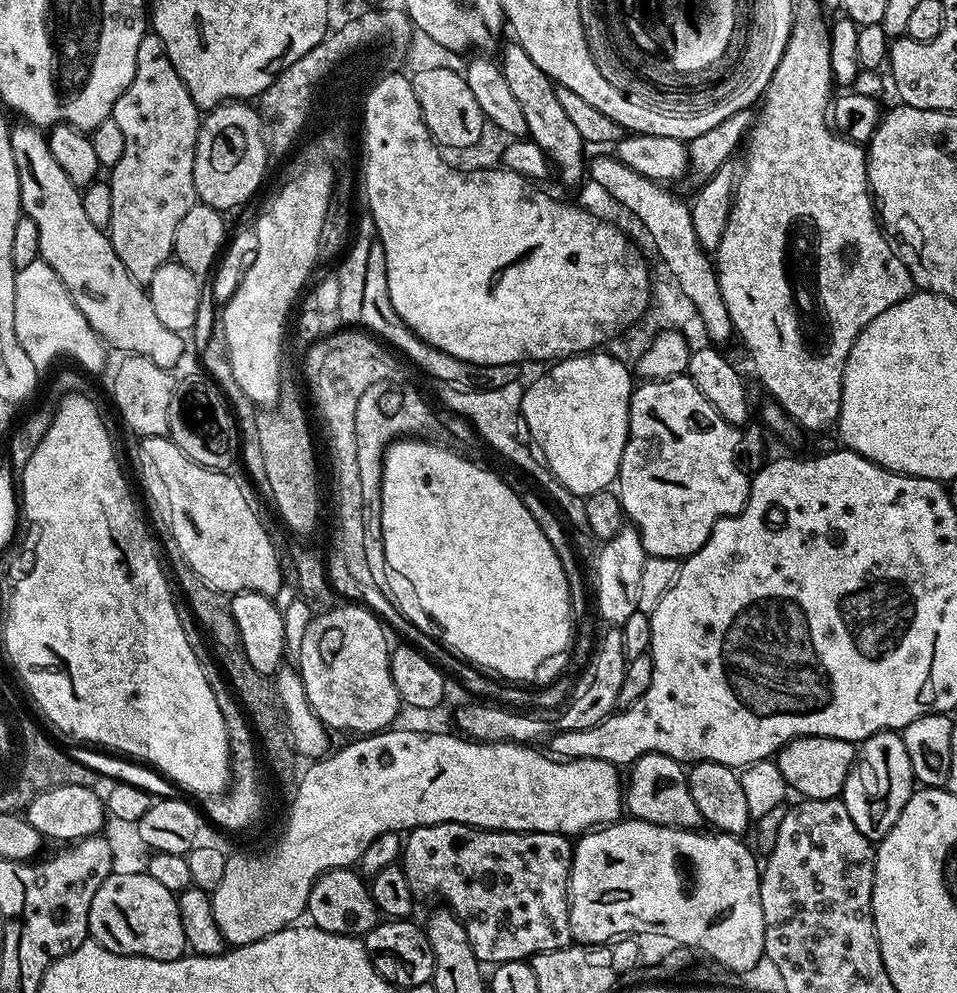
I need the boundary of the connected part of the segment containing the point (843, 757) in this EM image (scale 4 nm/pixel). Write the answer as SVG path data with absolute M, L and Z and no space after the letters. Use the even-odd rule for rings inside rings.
M803 736L792 740L776 753L774 761L787 787L805 800L834 800L843 793L846 778L856 760L858 748L853 741L825 736Z

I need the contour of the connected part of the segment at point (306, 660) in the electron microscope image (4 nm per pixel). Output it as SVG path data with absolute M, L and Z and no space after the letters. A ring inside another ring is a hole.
M359 602L341 605L341 608L329 607L313 615L306 626L298 657L302 686L314 714L325 728L356 732L352 734L383 732L397 723L396 715L402 709L390 674L389 633L372 609Z

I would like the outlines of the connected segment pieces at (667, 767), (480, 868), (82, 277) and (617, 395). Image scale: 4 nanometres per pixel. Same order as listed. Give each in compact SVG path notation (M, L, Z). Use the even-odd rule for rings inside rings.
M651 752L633 762L627 772L624 803L631 819L645 820L667 828L696 830L701 827L700 811L698 806L694 806L694 794L690 794L688 774L681 761Z
M421 824L411 829L402 844L402 867L410 882L413 893L420 896L441 896L449 912L466 926L466 934L470 934L470 946L474 946L474 954L485 965L495 966L511 960L528 960L539 954L566 948L573 943L574 937L570 926L570 910L568 909L568 879L572 873L573 841L558 832L493 832L490 828L475 828L469 824Z
M16 123L8 133L10 150L18 166L23 215L34 218L38 226L40 259L62 278L62 286L66 286L86 322L90 322L109 349L145 356L154 366L175 369L175 364L184 356L185 337L162 326L154 314L154 306L150 306L145 285L138 283L126 266L122 266L122 258L114 254L109 233L90 222L82 206L81 189L66 178L66 170L62 170L54 154L50 154L47 135L33 124Z
M596 350L553 363L542 378L525 387L522 414L529 437L566 490L585 497L611 489L617 483L622 450L628 441L628 411L634 391L631 375L629 365L616 360L607 351Z

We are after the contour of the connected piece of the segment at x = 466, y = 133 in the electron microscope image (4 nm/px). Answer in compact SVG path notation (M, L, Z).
M420 68L410 76L414 98L422 106L422 118L437 144L448 148L472 148L486 129L486 121L478 101L466 86L463 75L452 68Z

